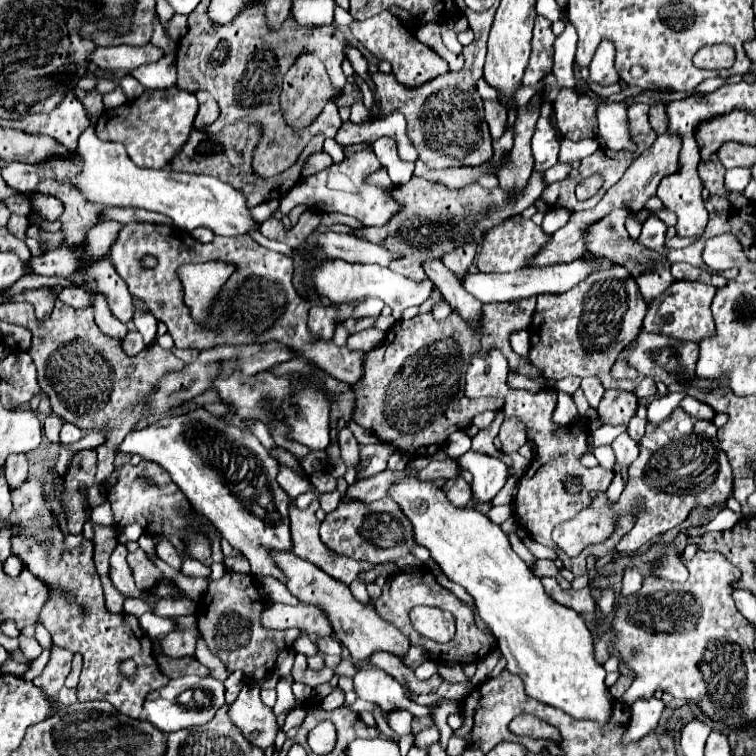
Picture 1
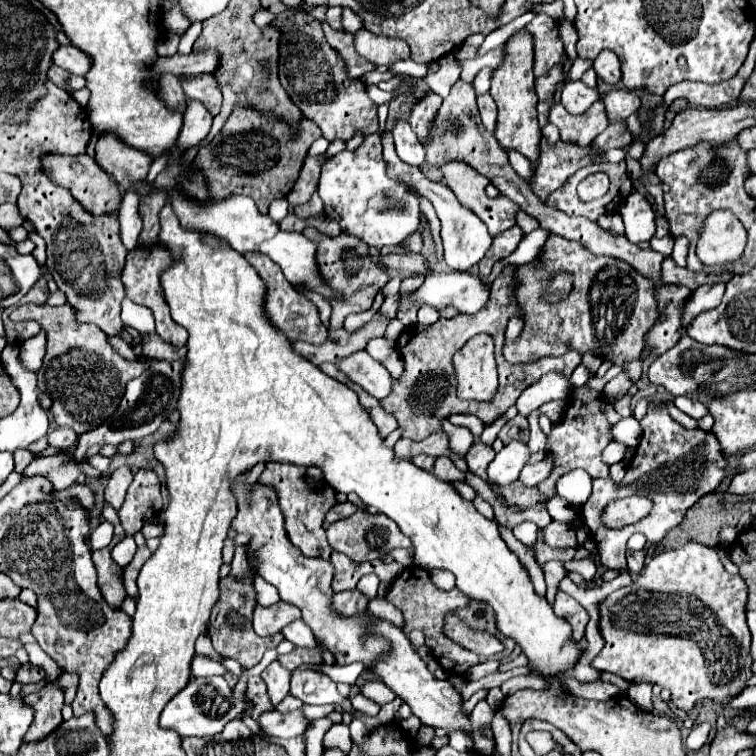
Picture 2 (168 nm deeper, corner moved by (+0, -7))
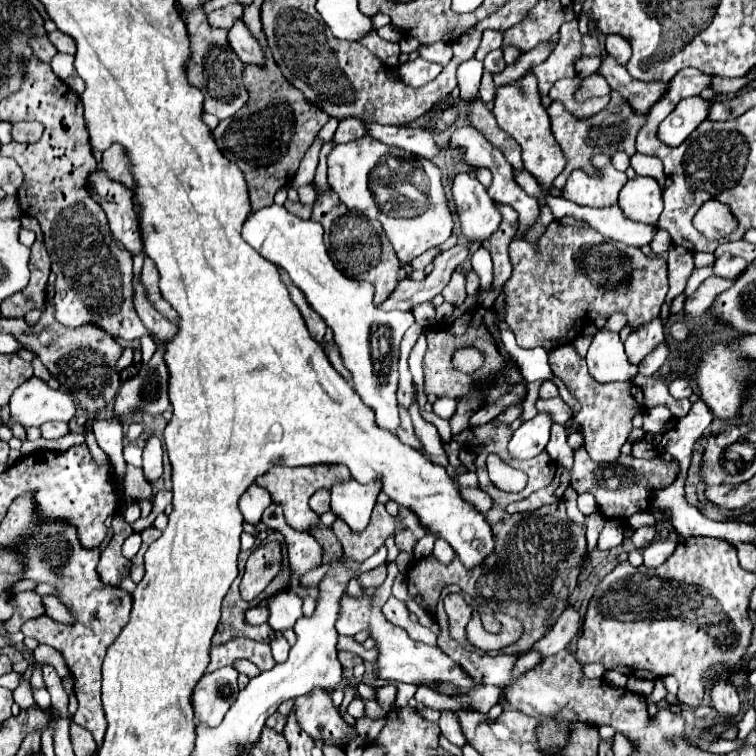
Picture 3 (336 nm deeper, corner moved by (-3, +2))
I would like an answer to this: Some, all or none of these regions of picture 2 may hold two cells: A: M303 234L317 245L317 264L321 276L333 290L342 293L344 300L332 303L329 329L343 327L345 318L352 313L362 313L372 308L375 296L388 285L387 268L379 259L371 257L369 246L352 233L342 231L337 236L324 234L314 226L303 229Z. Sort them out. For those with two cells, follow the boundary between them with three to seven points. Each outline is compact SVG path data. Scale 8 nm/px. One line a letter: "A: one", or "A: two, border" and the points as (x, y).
A: one

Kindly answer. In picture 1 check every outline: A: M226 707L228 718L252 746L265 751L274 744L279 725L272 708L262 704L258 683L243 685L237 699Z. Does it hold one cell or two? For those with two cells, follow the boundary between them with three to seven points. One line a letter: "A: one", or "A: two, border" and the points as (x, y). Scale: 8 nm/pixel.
A: one

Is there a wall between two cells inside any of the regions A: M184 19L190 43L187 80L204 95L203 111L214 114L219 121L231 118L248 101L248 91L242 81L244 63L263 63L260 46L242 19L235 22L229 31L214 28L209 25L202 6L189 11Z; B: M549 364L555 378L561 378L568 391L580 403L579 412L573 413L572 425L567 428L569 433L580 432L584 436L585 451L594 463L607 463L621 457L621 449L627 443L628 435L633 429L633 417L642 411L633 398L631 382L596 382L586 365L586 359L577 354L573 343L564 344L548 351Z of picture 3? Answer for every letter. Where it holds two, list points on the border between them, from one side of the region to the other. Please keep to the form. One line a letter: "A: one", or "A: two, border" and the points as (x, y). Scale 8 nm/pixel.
A: two, border (227, 31), (227, 45), (243, 63)
B: one

